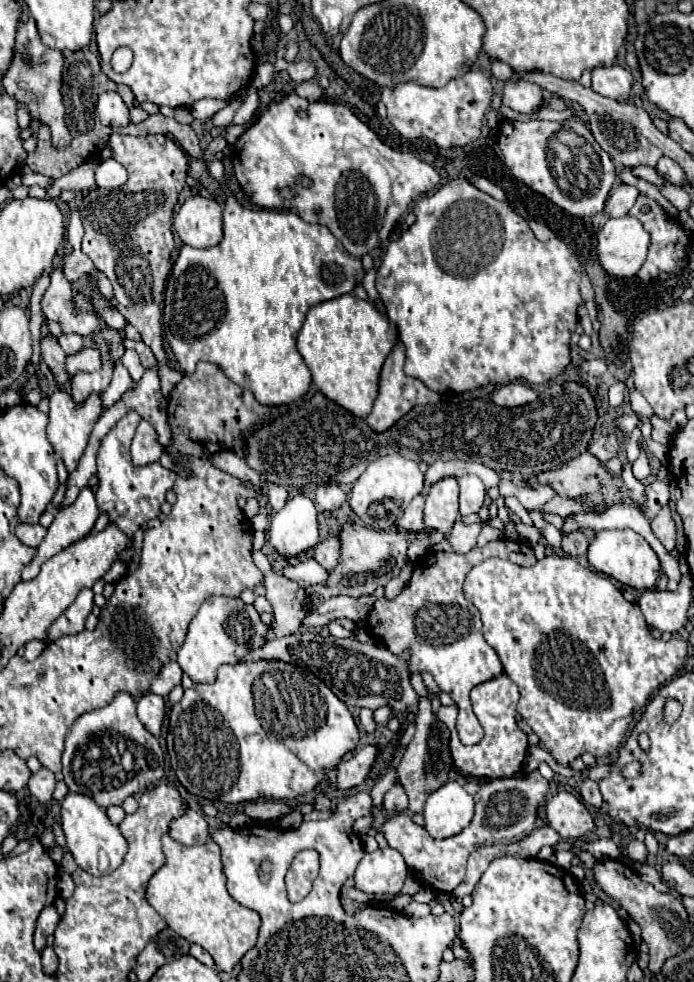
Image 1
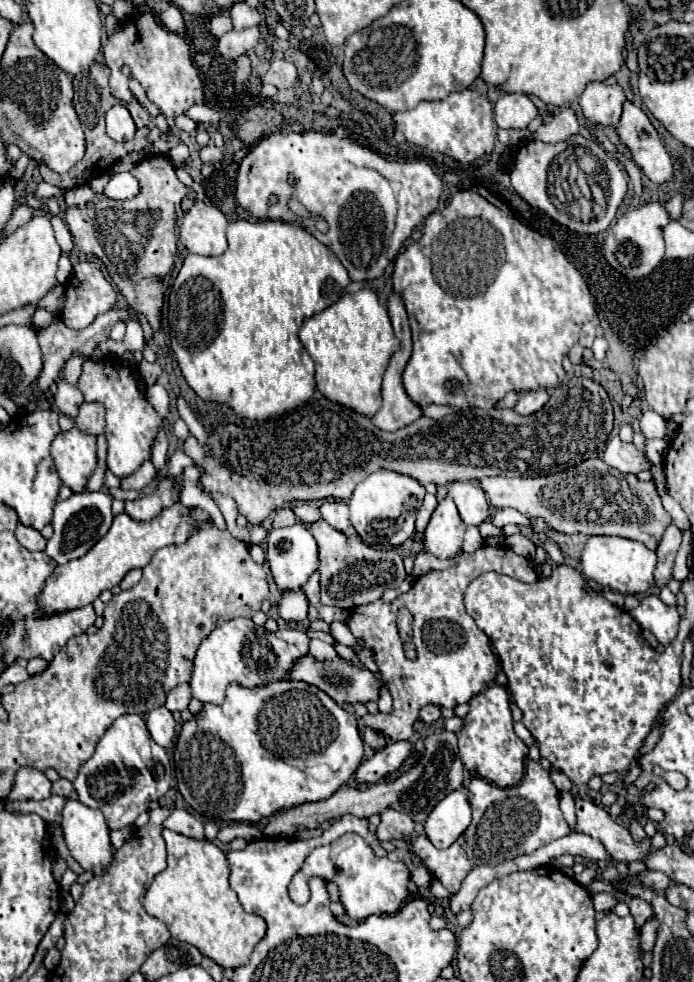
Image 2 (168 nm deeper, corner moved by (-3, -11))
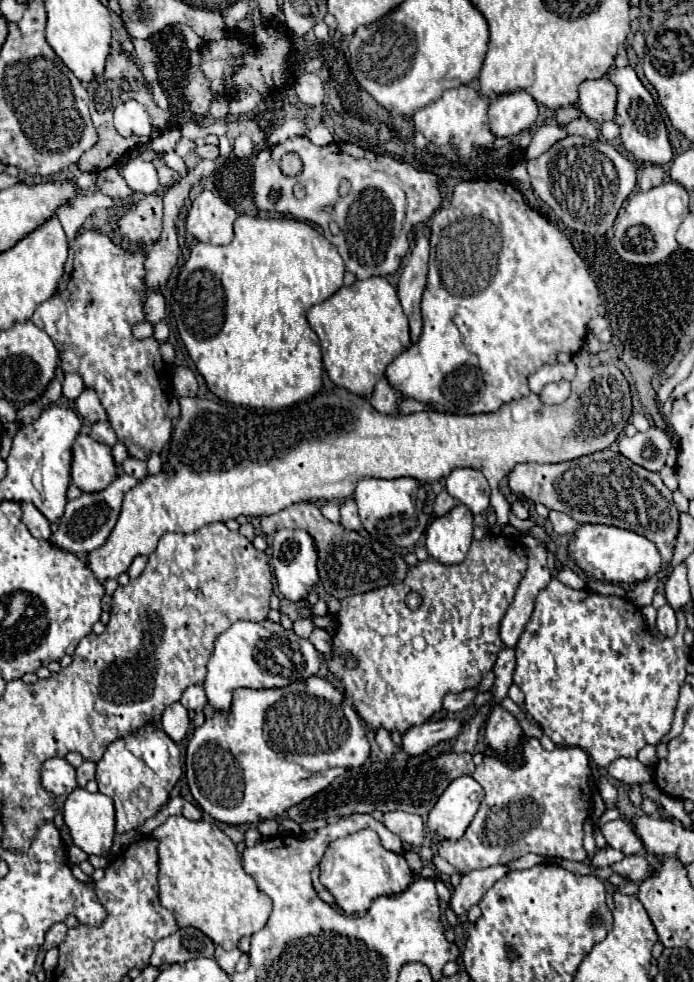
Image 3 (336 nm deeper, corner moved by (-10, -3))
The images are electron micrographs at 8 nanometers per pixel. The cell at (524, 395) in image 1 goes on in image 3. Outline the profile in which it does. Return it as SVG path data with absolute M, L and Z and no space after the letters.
M561 380L555 384L547 384L539 396L545 404L561 404L563 400L567 400L569 394L571 394L571 384L567 380Z

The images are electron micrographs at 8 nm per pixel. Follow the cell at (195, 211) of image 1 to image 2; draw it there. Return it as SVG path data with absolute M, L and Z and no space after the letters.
M196 202L180 224L180 242L192 254L220 256L226 250L226 216L204 202Z

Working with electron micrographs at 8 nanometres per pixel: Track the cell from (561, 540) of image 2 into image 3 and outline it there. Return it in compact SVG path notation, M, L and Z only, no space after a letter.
M555 510L549 512L549 520L551 520L551 526L553 526L553 530L555 530L557 534L571 534L571 532L575 532L577 526L579 526L571 516L567 516L567 514L563 514L563 512L555 512Z

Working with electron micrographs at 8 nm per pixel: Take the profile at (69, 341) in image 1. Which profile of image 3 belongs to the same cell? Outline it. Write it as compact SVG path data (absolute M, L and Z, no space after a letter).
M65 374L65 380L63 380L63 396L67 400L77 400L77 396L85 390L83 386L83 380L79 374Z

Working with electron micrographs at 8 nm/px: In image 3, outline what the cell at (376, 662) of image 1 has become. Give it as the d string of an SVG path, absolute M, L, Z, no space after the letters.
M469 688L469 690L463 690L459 694L447 694L443 698L443 708L449 710L449 712L461 712L463 708L467 708L467 706L473 704L477 692L479 692L477 688Z

